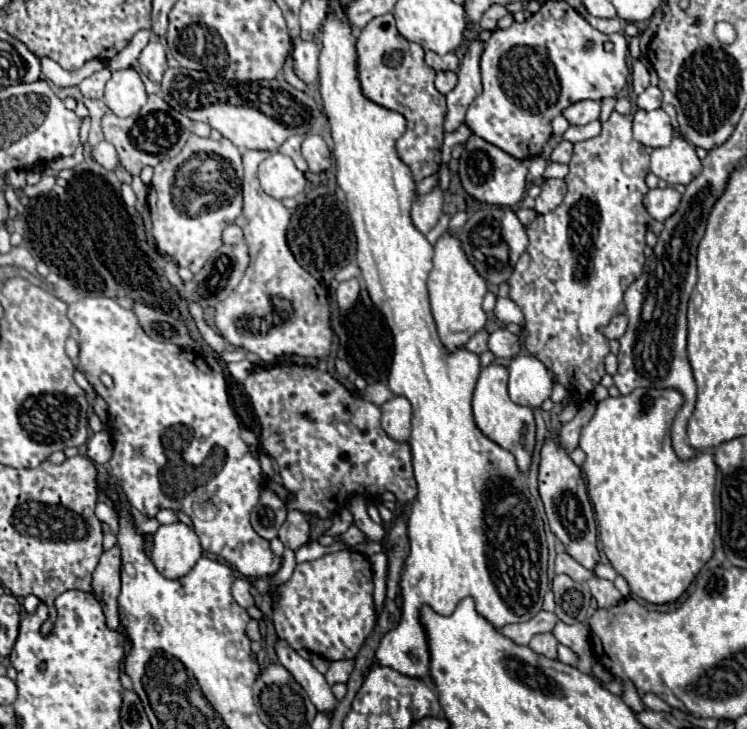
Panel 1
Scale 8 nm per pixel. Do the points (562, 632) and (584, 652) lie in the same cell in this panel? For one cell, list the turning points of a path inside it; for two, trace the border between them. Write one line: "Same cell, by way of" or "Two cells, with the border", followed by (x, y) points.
Same cell, by way of (570, 634)

